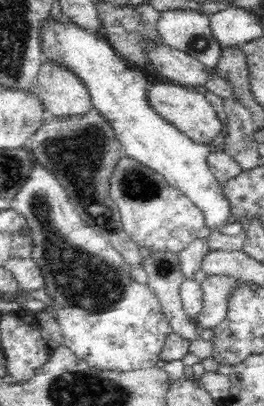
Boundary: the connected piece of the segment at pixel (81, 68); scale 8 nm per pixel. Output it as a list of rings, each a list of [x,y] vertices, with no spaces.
[[[47,19],[42,29],[42,48],[46,59],[65,64],[83,80],[89,90],[92,106],[112,125],[116,138],[125,148],[124,155],[160,173],[167,182],[185,194],[203,212],[203,226],[215,232],[214,229],[229,225],[231,204],[222,190],[223,185],[206,162],[207,155],[216,149],[209,144],[193,141],[157,113],[148,100],[147,71],[129,66],[124,58],[116,54],[107,39],[98,38],[72,21]]]

